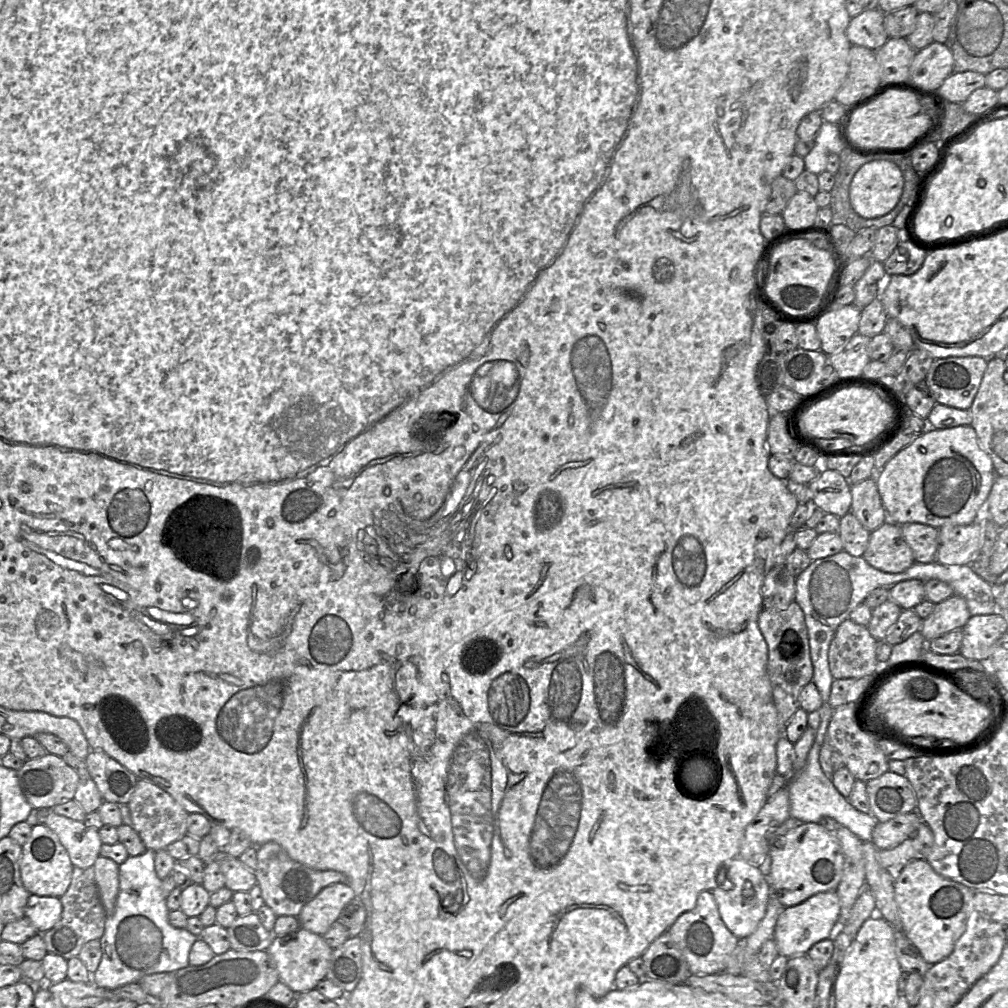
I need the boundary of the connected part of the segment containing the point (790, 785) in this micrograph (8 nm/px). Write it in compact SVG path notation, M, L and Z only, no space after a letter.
M824 703L819 709L821 722L816 730L815 740L807 756L804 767L789 777L786 786L789 792L790 818L800 820L802 823L819 823L824 817L836 820L841 826L848 828L862 841L871 841L872 832L877 820L872 814L862 813L856 810L848 800L843 797L835 788L831 779L826 777L819 763L819 752L826 743L827 732L830 720L833 715L833 708Z

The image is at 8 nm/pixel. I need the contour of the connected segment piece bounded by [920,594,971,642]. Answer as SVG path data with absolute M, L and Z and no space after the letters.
M956 594L937 603L932 613L922 621L921 630L926 642L954 630L962 630L970 619L966 600Z

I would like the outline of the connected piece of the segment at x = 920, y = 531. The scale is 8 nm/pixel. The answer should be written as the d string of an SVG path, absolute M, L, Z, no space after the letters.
M922 523L900 525L907 544L912 549L918 563L931 563L936 560L939 546L939 529Z

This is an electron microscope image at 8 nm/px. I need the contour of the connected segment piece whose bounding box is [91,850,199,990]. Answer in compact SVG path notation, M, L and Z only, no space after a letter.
M146 850L138 856L129 856L119 865L119 893L114 912L106 918L104 934L100 938L102 958L91 981L102 988L115 990L125 984L138 982L143 976L159 972L175 972L189 966L189 953L192 945L199 939L186 928L176 928L169 922L166 905L167 897L162 890L162 880L158 878L154 866L155 852Z

